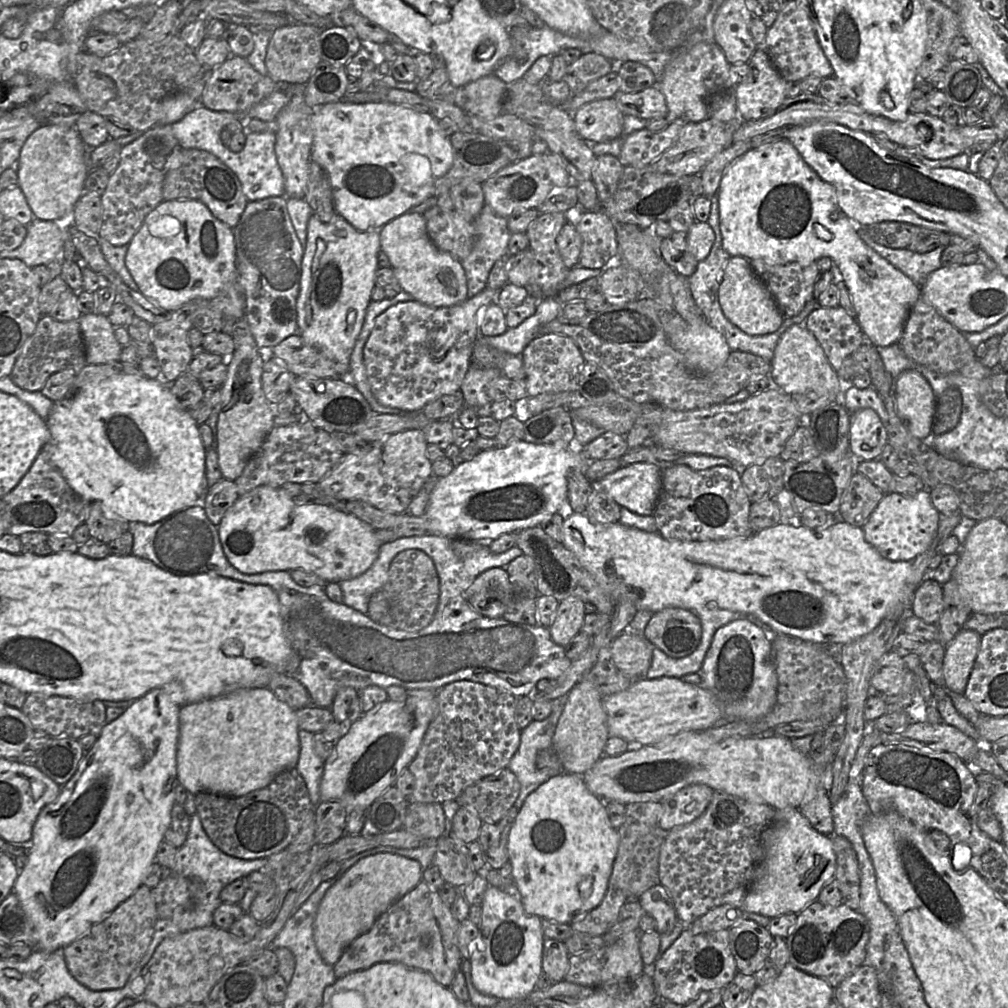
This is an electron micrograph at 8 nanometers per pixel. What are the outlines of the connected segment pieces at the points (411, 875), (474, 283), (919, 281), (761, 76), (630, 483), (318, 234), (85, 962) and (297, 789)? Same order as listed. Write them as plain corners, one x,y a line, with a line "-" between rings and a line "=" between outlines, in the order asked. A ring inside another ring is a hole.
383,852
367,856
348,869
325,893
313,923
314,941
322,959
327,964
334,966
345,949
357,937
367,933
381,915
423,880
423,870
416,860
=
487,203
474,221
476,242
471,253
461,261
467,277
468,298
486,288
494,264
509,254
508,244
512,235
507,218
498,215
=
858,227
858,234
870,248
908,276
919,287
922,287
929,274
942,267
941,255
945,246
926,253
917,253
908,248
892,249
876,243
869,236
866,227
=
762,46
748,61
749,73
735,86
737,109
742,120
759,120
773,115
787,98
787,81
773,66
=
638,462
621,466
617,470
604,476
597,482
592,482
606,492
620,506
639,515
653,515
660,491
660,465
653,462
=
315,213
308,220
296,303
298,333
308,345
341,363
350,362
372,300
381,251
379,230
359,231
338,213
330,222
321,221
=
142,884
102,922
64,947
65,962
69,972
79,983
94,991
122,988
146,953
157,920
152,891
=
296,768
278,774
268,786
247,795
226,797
201,792
195,795
195,803
212,843
225,854
245,860
266,858
286,849
316,808

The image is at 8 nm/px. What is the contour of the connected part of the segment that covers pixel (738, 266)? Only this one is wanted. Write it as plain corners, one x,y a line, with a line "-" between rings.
731,256
726,264
718,290
719,303
725,317
749,335
765,335
777,331
785,316
765,283
757,276
749,260

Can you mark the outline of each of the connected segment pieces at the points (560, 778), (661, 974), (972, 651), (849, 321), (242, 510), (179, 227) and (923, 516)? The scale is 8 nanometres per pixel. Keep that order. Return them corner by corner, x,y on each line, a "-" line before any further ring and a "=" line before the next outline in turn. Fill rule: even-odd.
564,772
529,794
507,844
508,861
525,911
555,923
571,924
601,903
619,846
619,834
610,822
604,801
589,790
582,775
=
687,926
654,962
653,982
660,999
684,1006
697,999
702,992
723,989
737,971
730,950
729,929
694,934
=
961,629
946,646
943,674
950,690
963,693
979,650
981,635
=
841,306
815,308
804,325
814,335
836,372
860,345
871,344
855,317
=
268,485
239,496
217,527
227,560
247,574
301,569
338,583
366,572
382,545
375,529
356,516
327,505
298,504
281,487
=
194,199
159,203
144,219
128,243
125,265
140,292
155,305
173,311
195,298
213,298
228,280
236,277
236,254
232,228
217,219
208,207
=
927,489
914,494
887,493
864,526
865,540
890,561
912,561
928,550
936,536
940,513
933,506

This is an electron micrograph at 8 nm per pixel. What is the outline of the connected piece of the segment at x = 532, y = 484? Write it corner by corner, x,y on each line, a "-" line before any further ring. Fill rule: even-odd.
524,439
514,440
503,447
481,450
473,459
459,462
449,475
437,480
426,512
422,516
427,522
428,534
491,542
503,534
539,526
568,501
568,472
573,468
583,468
588,462
582,453
582,447
534,444

